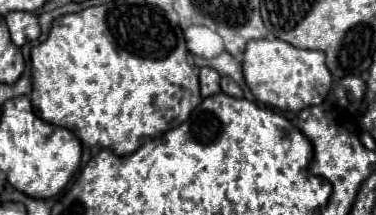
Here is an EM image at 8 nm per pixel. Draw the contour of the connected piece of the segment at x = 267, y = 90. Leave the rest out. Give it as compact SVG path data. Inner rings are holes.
M276 37L250 41L244 51L242 69L252 95L258 101L282 111L302 111L310 105L320 105L332 87L332 75L322 51L298 49Z

